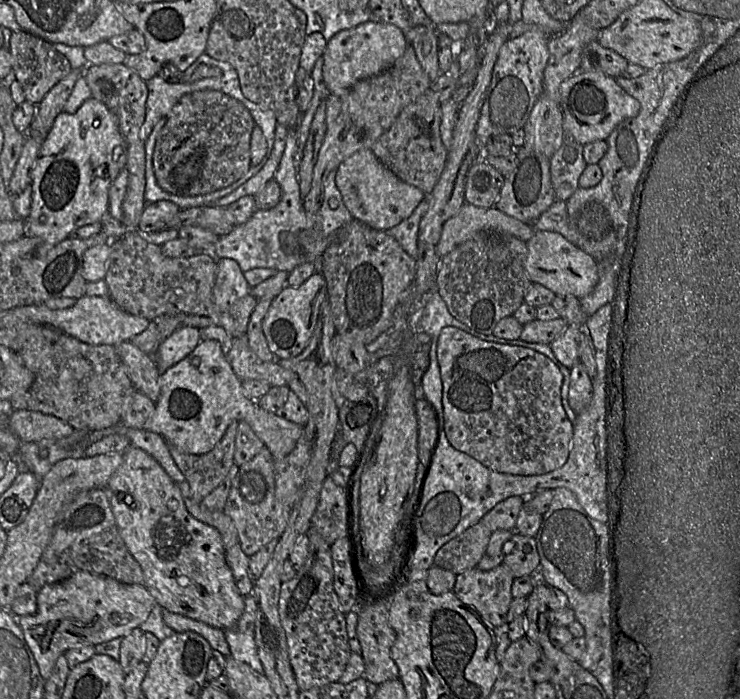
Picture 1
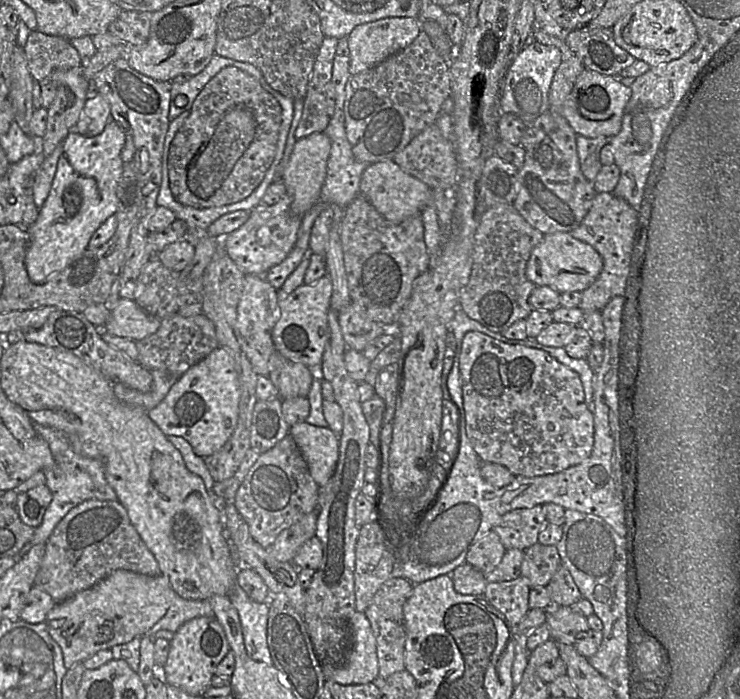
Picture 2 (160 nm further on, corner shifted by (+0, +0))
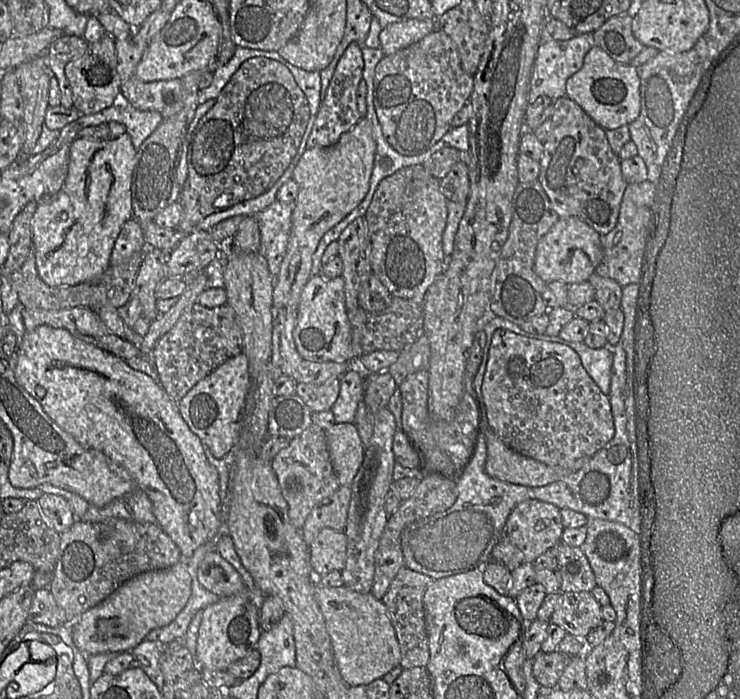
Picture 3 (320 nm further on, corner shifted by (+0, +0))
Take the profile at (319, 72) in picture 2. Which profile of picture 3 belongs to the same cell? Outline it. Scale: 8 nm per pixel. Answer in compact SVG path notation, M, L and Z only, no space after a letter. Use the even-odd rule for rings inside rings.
M352 42L341 56L325 96L321 100L311 134L306 142L306 149L333 146L344 133L364 118L365 115L362 115L358 108L358 88L363 80L363 68L362 48L356 42Z

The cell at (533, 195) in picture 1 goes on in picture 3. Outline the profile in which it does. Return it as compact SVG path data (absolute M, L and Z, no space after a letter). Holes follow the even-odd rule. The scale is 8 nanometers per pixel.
M567 96L555 100L550 120L553 129L544 142L537 180L560 219L578 218L600 235L606 235L617 224L622 198L629 185L622 175L619 153L613 152L606 130Z

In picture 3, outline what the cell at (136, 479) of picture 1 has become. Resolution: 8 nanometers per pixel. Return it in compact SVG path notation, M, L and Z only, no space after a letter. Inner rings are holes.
M41 325L32 330L25 331L15 352L15 358L14 375L16 381L40 402L47 415L64 431L72 435L80 445L102 452L112 463L124 468L129 473L137 489L144 492L151 501L152 511L156 518L156 525L177 545L181 553L181 559L190 558L199 546L215 538L222 523L222 503L219 493L218 472L208 462L201 439L190 430L180 415L177 401L167 394L158 381L153 380L141 371L134 370L125 360L73 336L66 329L53 328L47 325Z

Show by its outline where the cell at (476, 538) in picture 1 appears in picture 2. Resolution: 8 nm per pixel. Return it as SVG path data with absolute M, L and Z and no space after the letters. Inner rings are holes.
M491 530L472 544L467 552L466 563L489 574L499 565L506 550L498 534Z

